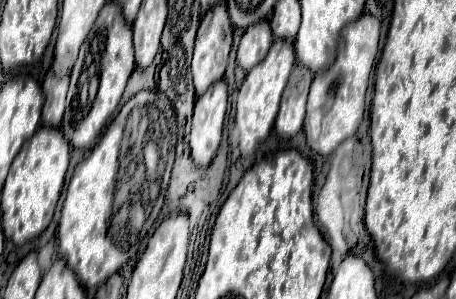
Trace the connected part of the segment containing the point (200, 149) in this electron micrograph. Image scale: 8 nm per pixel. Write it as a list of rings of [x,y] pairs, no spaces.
[[[215,82],[195,102],[193,126],[191,126],[191,158],[195,166],[207,168],[217,154],[223,134],[223,120],[227,110],[227,84]]]

